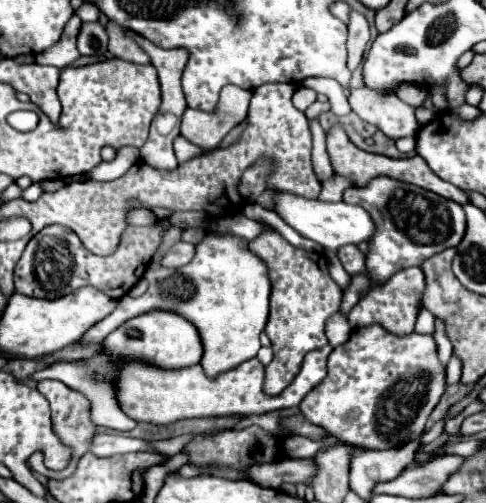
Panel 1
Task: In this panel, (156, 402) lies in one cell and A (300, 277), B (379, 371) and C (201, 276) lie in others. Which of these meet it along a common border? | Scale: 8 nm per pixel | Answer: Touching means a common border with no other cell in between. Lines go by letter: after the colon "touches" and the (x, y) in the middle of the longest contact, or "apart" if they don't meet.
A: touches (293, 378)
B: touches (320, 381)
C: touches (224, 371)

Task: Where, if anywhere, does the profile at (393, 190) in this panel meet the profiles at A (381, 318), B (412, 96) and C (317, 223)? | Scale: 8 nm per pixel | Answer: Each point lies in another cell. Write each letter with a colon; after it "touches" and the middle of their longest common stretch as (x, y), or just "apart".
A: touches (402, 269)
B: apart
C: touches (367, 213)

